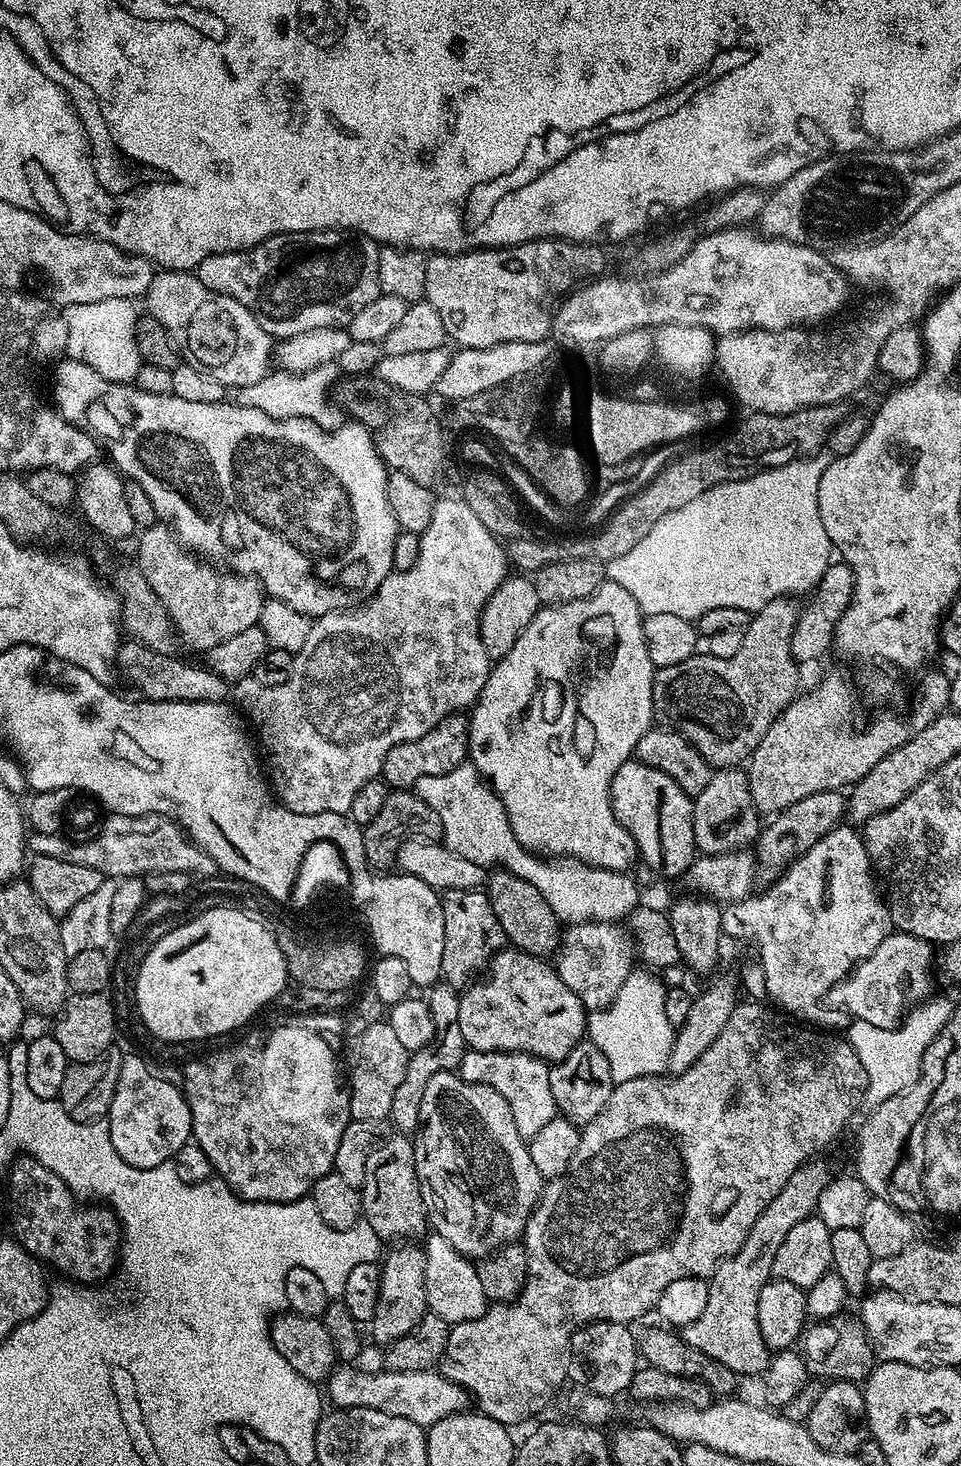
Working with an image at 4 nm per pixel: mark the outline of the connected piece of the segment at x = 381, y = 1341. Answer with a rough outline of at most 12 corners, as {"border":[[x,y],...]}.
{"border":[[400,1242],[382,1260],[371,1339],[392,1344],[428,1312],[426,1258]]}

